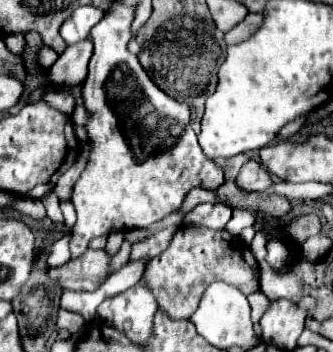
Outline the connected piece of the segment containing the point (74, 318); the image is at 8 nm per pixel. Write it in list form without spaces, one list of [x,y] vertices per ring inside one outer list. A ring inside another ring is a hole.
[[[65,309],[59,311],[57,329],[67,329],[69,333],[77,333],[77,329],[81,329],[81,325],[85,325],[85,319],[81,315],[71,313],[71,311],[65,311]]]

